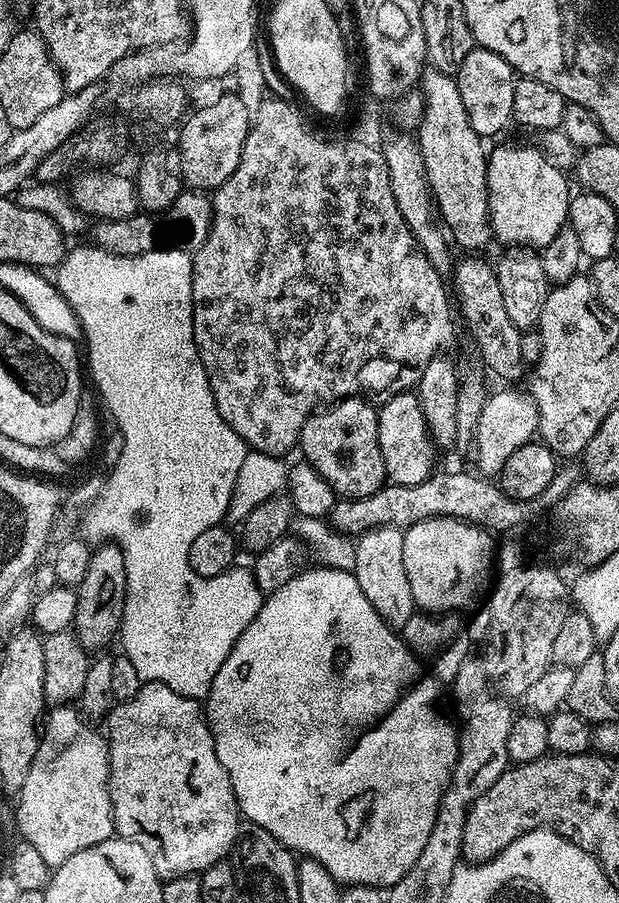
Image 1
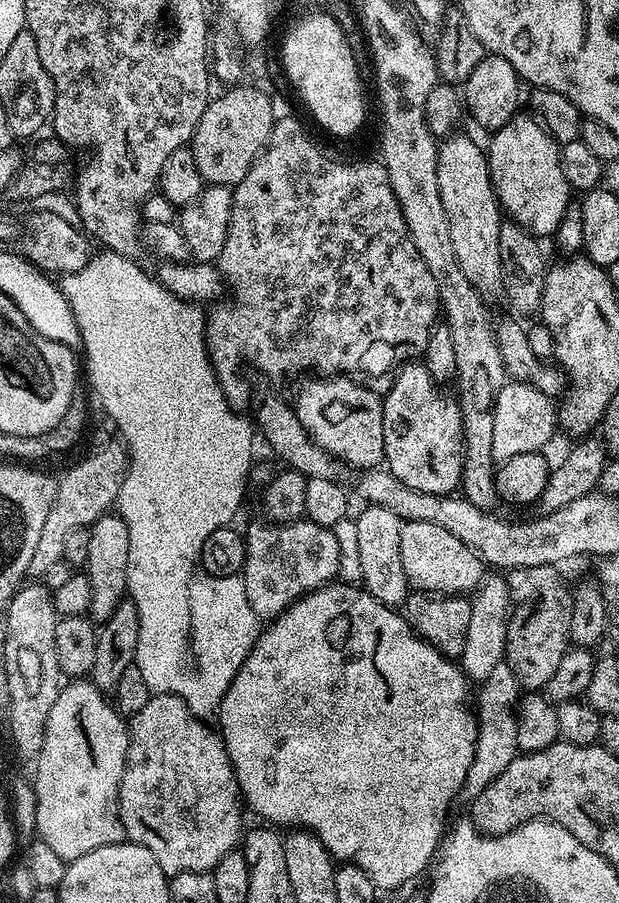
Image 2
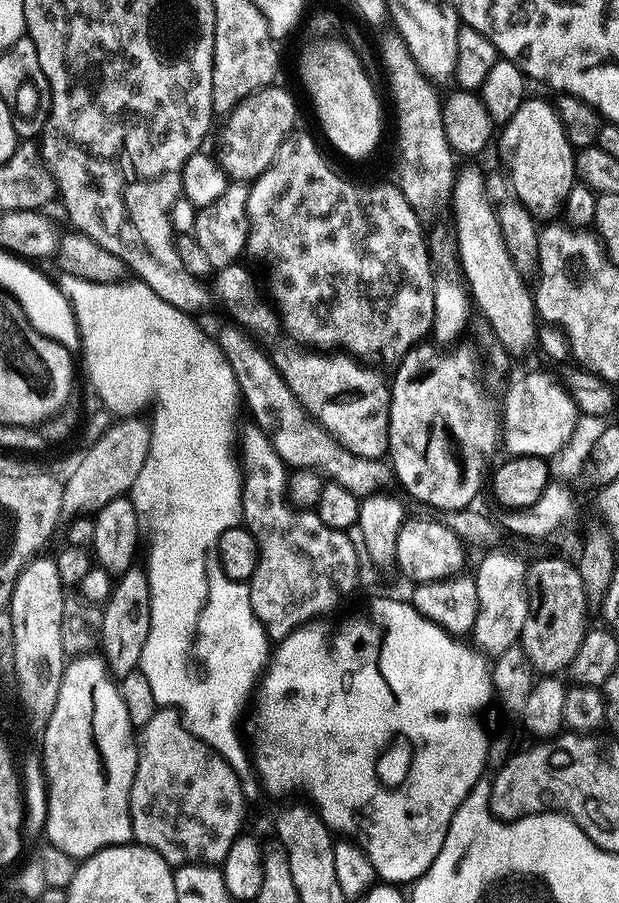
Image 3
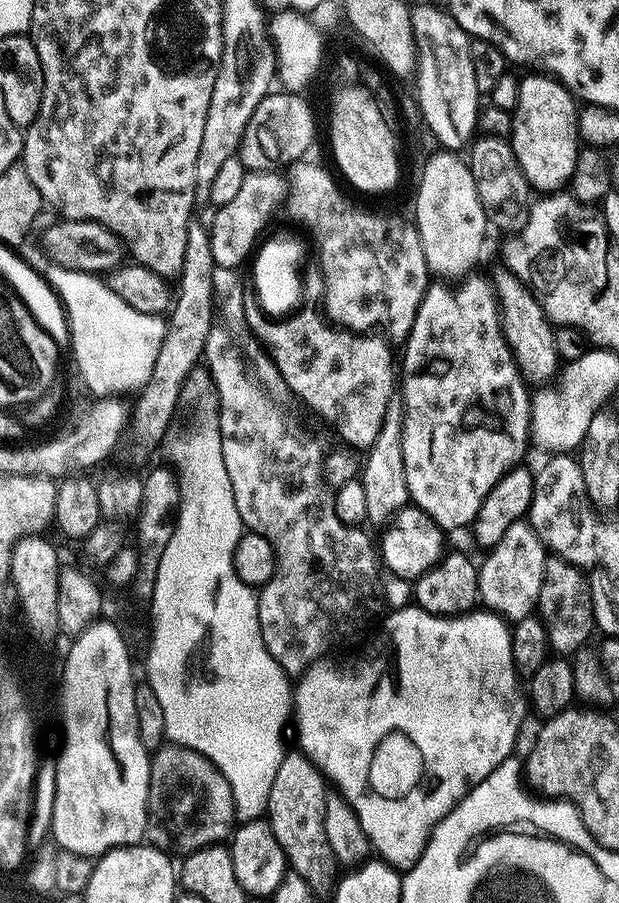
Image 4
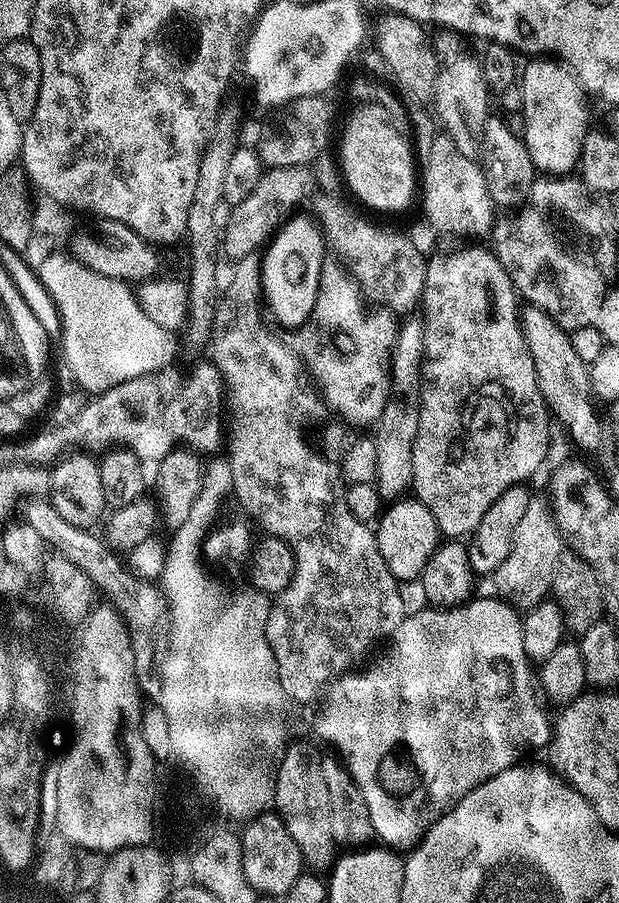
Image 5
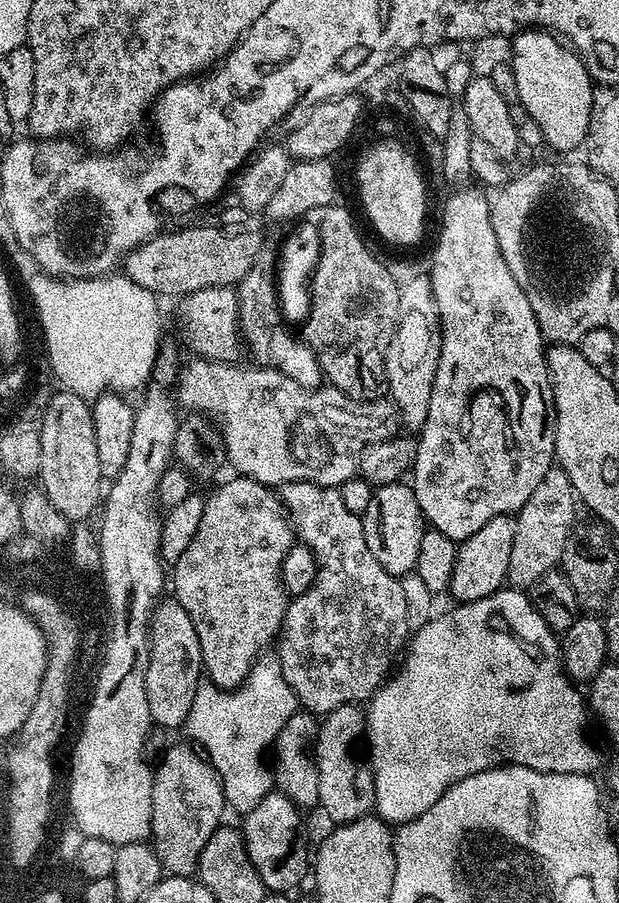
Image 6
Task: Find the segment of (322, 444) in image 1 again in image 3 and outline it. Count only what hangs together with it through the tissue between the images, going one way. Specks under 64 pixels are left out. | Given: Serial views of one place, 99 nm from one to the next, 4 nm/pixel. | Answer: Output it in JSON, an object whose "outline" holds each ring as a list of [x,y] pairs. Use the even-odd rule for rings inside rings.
{"outline":[[[291,346],[292,348],[276,348],[271,349],[270,355],[272,365],[282,374],[282,378],[286,382],[286,386],[290,386],[290,390],[298,398],[298,402],[302,402],[302,406],[311,414],[316,421],[324,427],[327,432],[334,434],[334,438],[338,438],[338,442],[342,446],[346,446],[346,450],[350,450],[354,454],[358,454],[362,458],[370,458],[371,460],[379,460],[388,451],[388,427],[390,426],[390,398],[392,390],[389,381],[384,380],[384,376],[380,372],[375,372],[375,367],[369,366],[367,363],[361,362],[357,357],[351,354],[341,354],[336,350],[309,350],[304,346]]]}

